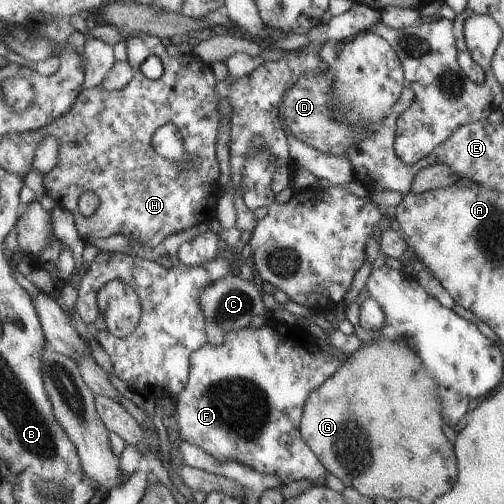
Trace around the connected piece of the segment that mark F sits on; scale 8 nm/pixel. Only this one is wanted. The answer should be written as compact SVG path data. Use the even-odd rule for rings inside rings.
M274 320L261 328L247 326L241 330L227 330L221 346L205 342L190 355L186 386L176 395L172 406L179 439L199 447L217 461L237 462L259 474L275 474L283 485L293 478L315 480L325 474L326 467L302 439L299 423L309 394L322 385L341 362L341 357L323 346L309 352L299 338L287 335Z

